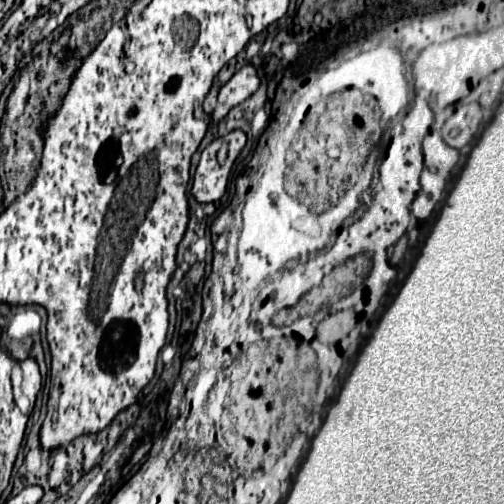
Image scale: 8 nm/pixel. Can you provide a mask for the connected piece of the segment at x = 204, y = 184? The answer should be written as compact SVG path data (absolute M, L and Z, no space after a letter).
M229 132L213 140L203 152L193 180L193 196L199 202L215 202L225 194L231 166L247 142L245 132Z

